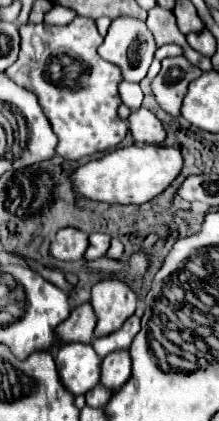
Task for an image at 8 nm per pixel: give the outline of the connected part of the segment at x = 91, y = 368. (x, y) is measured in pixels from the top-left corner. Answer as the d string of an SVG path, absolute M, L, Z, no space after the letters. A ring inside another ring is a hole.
M64 344L56 354L56 368L62 386L74 394L86 394L98 384L98 364L102 360L94 352L92 344Z

